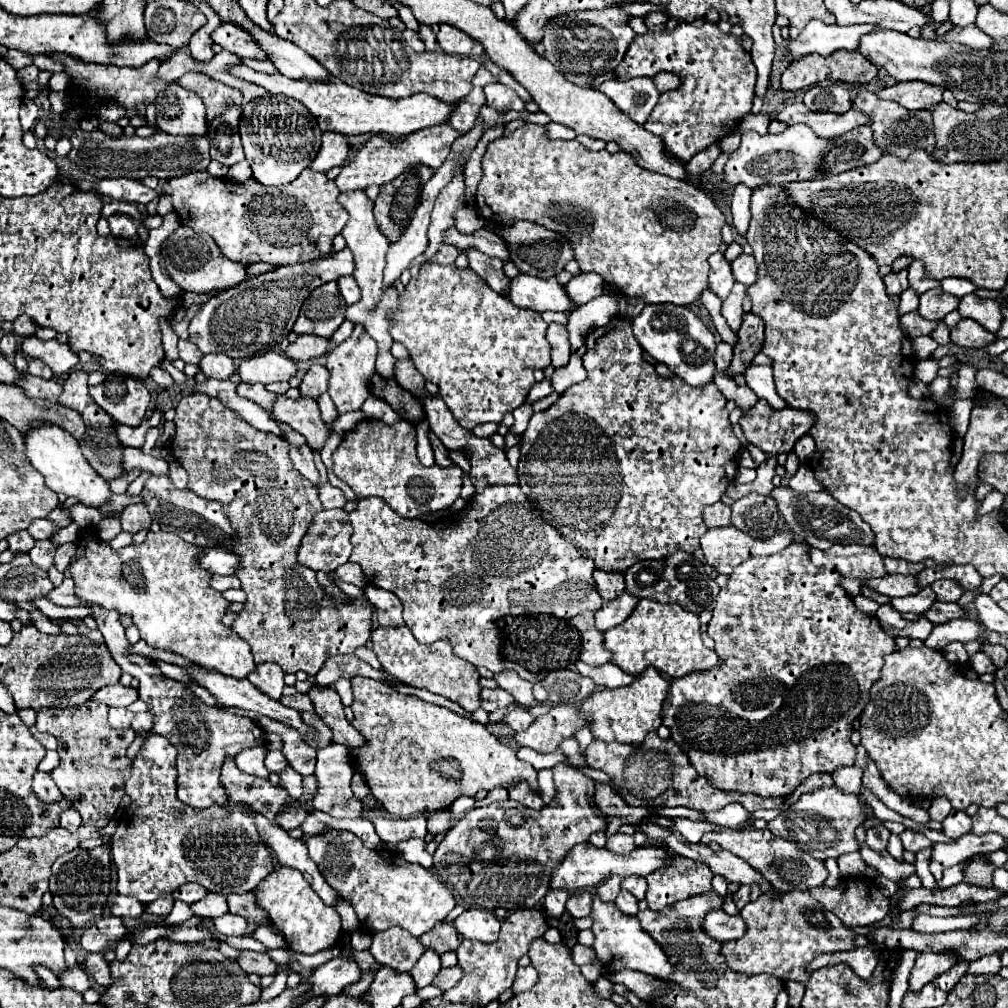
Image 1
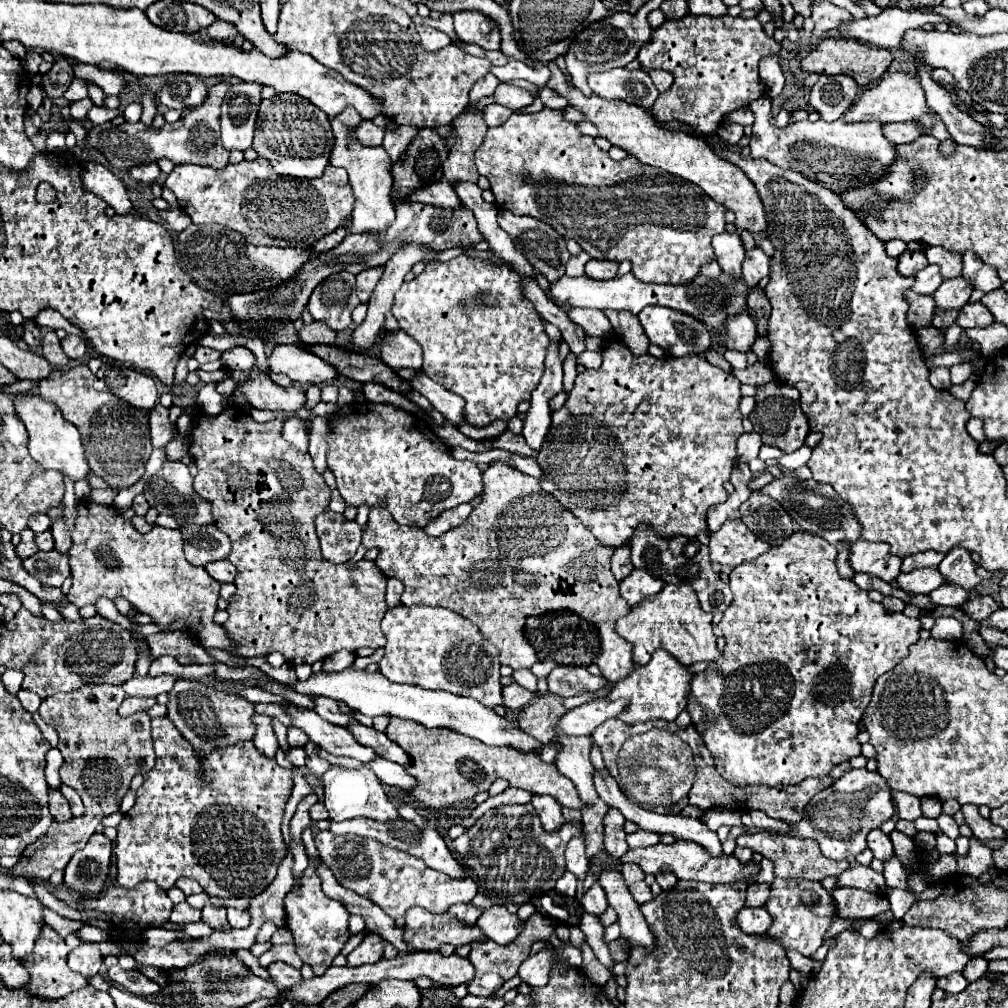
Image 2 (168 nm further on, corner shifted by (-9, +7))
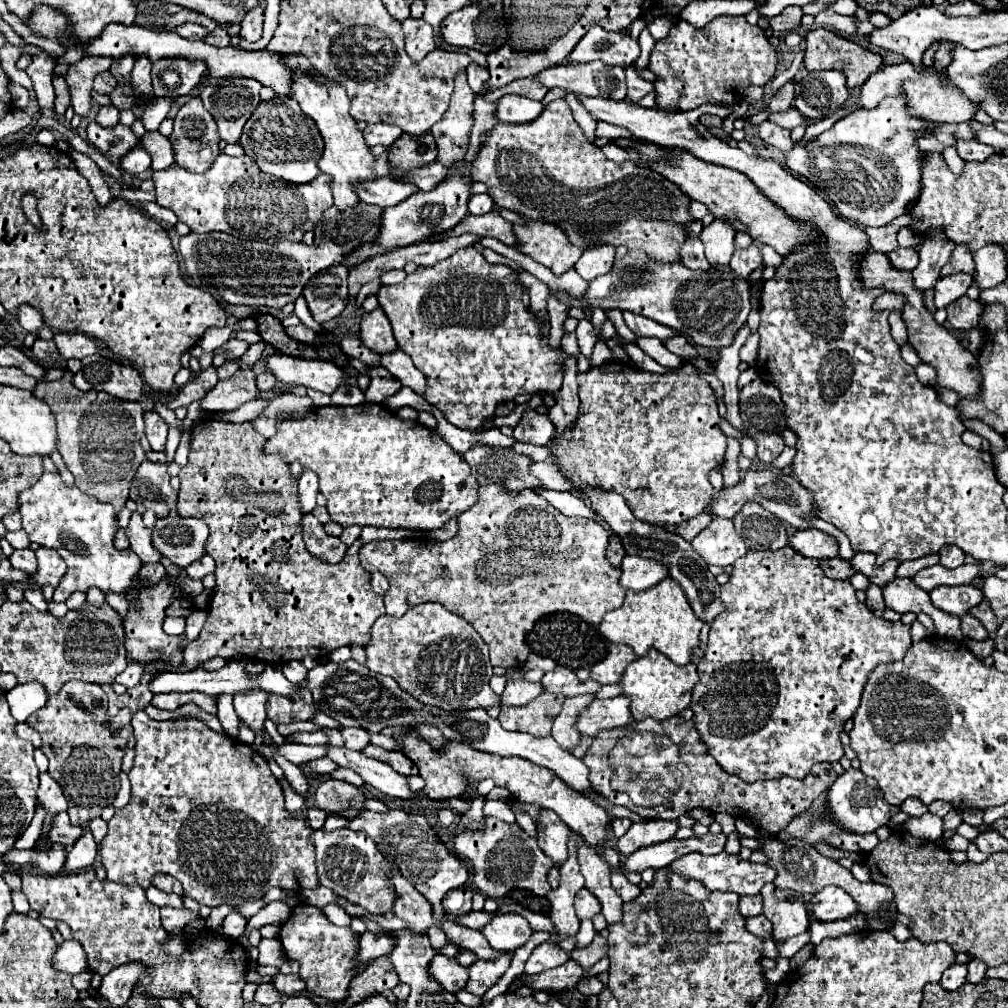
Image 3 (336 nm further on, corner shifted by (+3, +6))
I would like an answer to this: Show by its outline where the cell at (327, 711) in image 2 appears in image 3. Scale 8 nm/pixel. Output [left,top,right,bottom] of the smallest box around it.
[338,727,370,751]

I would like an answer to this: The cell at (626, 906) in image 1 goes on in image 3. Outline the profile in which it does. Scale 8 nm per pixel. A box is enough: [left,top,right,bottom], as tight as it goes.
[612,871,642,901]

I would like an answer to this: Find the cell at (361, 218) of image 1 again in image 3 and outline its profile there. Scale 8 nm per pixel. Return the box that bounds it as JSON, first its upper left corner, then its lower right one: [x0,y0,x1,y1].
[286,55,378,211]

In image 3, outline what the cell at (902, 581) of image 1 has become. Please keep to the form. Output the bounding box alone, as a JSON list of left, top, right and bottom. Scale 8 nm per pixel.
[912,563,982,591]

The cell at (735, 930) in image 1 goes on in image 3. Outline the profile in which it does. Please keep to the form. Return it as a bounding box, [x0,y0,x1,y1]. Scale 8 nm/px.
[746,915,772,939]

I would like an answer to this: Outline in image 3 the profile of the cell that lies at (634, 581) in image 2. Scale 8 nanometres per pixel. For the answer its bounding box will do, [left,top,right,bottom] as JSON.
[620,555,666,591]

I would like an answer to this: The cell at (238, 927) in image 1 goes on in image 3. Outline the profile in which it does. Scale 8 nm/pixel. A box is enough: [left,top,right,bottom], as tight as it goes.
[224,911,246,939]

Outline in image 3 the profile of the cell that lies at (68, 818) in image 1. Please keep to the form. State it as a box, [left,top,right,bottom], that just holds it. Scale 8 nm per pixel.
[38,773,68,819]

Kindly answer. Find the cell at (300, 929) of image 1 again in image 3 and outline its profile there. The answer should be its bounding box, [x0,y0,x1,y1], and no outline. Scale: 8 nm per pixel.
[280,903,358,1003]

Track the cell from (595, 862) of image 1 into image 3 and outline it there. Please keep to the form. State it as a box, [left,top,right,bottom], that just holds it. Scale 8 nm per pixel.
[668,853,776,895]

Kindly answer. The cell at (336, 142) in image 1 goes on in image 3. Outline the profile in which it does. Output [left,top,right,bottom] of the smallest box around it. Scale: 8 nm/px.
[364,123,402,147]

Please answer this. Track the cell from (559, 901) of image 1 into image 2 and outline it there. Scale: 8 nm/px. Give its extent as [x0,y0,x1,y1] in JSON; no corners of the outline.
[556,872,576,896]

